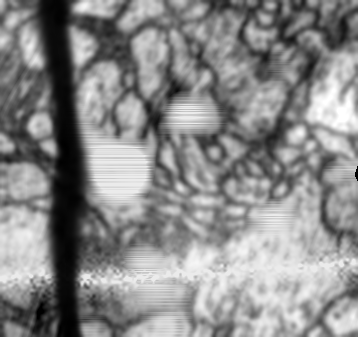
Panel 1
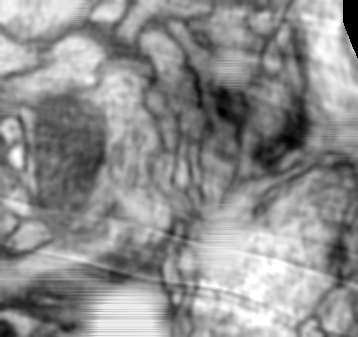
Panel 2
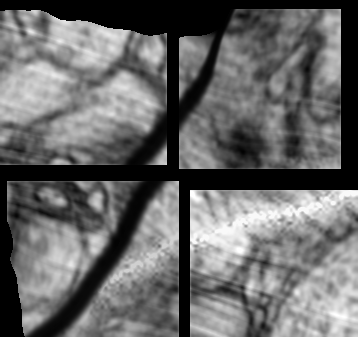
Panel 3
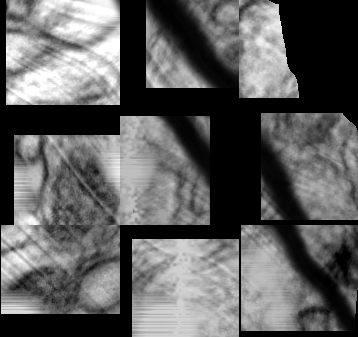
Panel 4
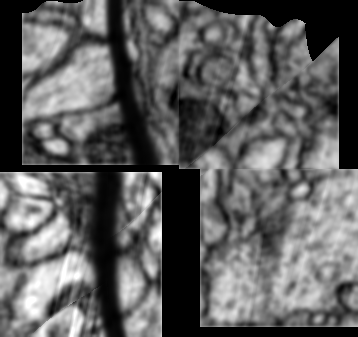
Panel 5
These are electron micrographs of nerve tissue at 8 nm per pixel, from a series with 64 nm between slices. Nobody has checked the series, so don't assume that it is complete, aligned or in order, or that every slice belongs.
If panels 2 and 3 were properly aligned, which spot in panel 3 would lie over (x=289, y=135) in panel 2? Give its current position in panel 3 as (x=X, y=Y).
(x=290, y=146)

